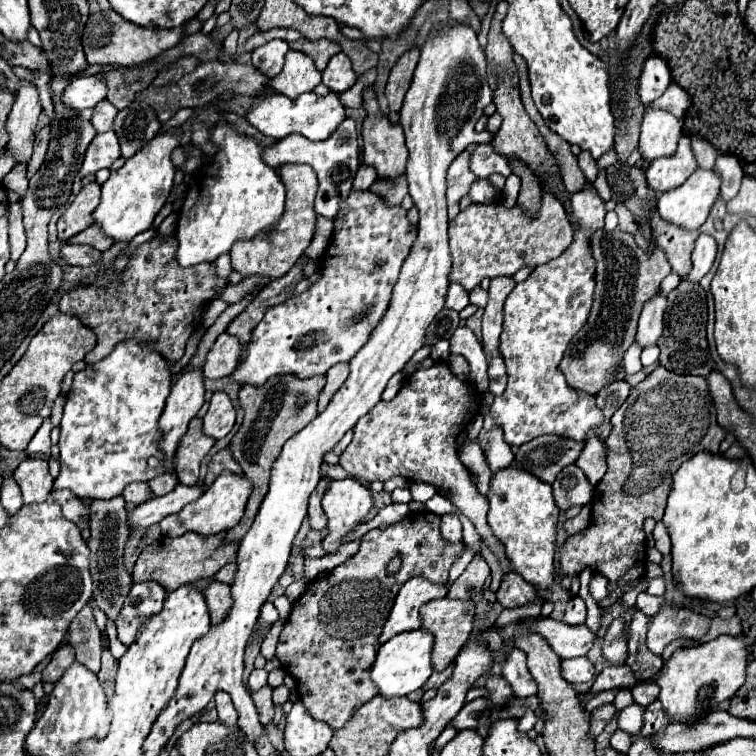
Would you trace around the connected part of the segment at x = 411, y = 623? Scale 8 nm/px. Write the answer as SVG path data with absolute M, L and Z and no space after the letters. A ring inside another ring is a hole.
M410 578L396 596L396 604L380 636L380 644L388 642L394 634L420 628L422 626L420 606L424 606L430 600L444 598L446 594L448 594L448 584L428 582L426 578Z

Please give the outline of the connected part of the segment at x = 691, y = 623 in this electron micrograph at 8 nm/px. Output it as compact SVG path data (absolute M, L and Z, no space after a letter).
M662 608L648 626L648 650L662 654L664 646L676 638L702 638L710 628L710 618L686 608Z

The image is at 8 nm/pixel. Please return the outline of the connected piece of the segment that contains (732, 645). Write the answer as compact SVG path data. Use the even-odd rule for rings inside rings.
M718 636L706 644L678 648L664 668L652 676L652 682L660 686L658 698L664 706L664 712L672 718L672 722L682 722L684 718L688 722L700 720L712 710L710 704L722 704L742 688L746 682L748 656L750 650L744 636Z

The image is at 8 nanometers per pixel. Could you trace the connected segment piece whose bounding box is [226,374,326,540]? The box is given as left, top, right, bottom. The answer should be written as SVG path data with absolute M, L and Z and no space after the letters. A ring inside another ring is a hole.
M280 374L278 378L270 378L270 382L266 382L266 386L262 386L262 388L244 386L240 390L238 398L240 398L240 406L244 408L244 422L242 422L240 430L236 432L236 436L232 438L230 448L234 452L234 458L242 466L244 476L248 476L254 482L254 492L248 500L246 514L242 516L238 526L228 530L226 540L240 540L250 530L250 526L258 514L258 508L264 500L264 494L268 492L272 462L278 458L284 442L318 416L316 402L318 402L318 396L320 396L324 384L326 384L324 374L314 376L314 378L294 378L294 374L284 374L284 376ZM298 394L302 394L302 398L306 398L306 406L302 406L302 410L298 410Z

